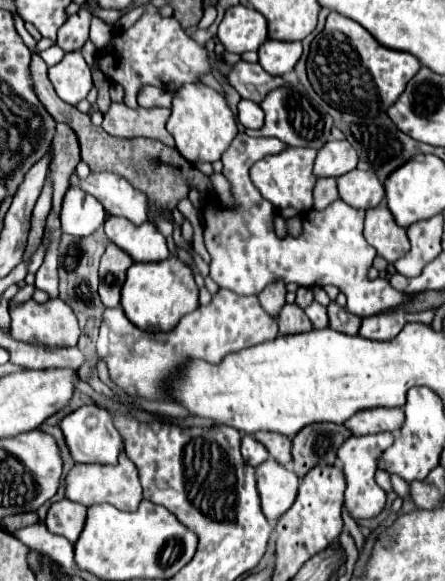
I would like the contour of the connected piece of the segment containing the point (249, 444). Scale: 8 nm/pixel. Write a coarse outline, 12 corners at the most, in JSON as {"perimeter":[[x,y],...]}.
{"perimeter":[[251,435],[241,441],[245,463],[257,467],[269,459],[267,449]]}

